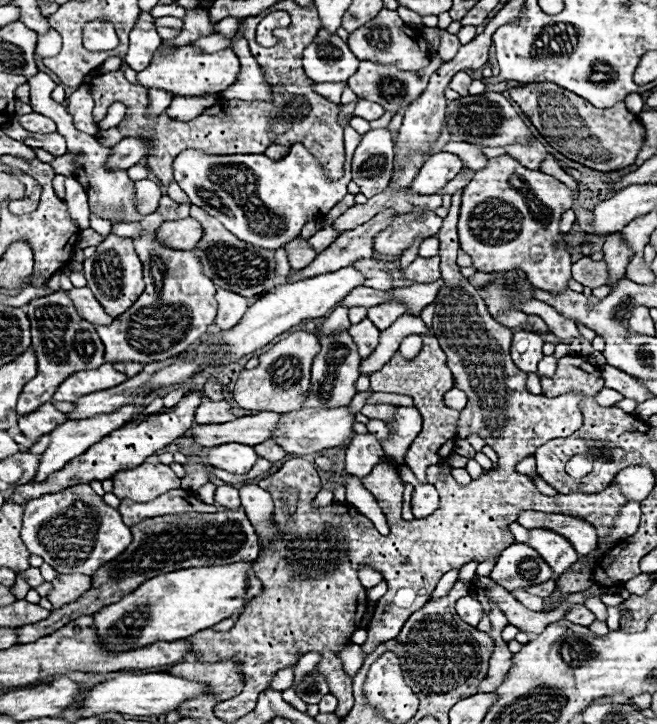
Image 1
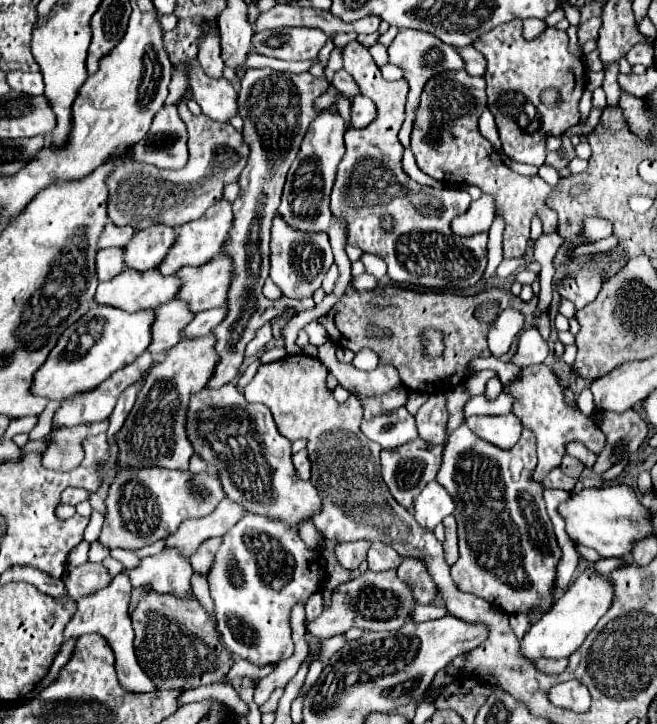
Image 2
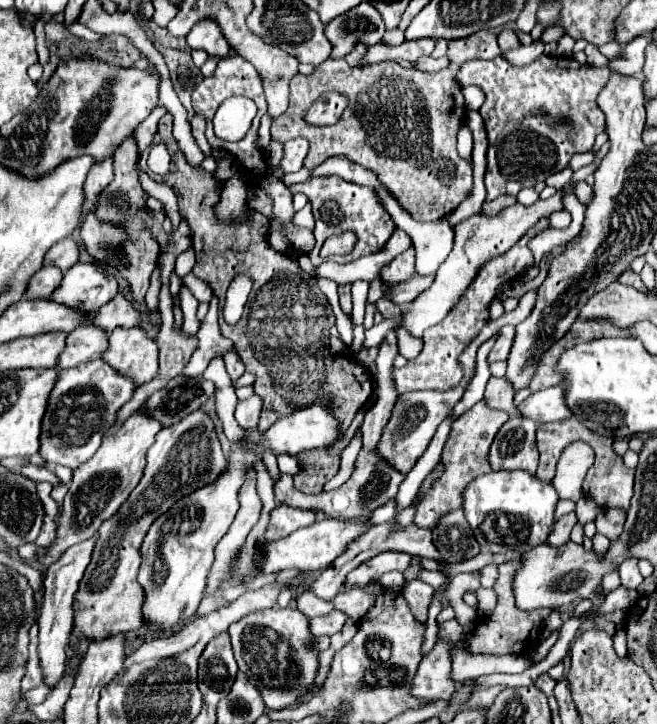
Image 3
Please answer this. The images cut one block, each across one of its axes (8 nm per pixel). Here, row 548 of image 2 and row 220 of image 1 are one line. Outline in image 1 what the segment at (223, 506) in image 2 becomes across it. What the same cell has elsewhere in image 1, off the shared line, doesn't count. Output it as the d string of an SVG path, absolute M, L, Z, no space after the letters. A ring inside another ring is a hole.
M188 216L174 222L162 222L156 234L164 246L174 246L174 250L192 250L202 238L202 226L198 220Z

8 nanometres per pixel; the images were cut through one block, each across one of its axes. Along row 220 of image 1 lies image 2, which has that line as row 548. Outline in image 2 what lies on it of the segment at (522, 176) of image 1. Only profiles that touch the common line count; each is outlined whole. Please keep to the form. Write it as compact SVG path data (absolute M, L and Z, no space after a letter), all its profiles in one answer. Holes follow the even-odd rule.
M463 422L450 436L450 446L446 446L444 450L442 468L436 478L446 488L446 492L452 494L456 504L454 518L458 524L460 558L452 566L454 582L462 592L476 594L508 614L528 612L530 608L538 606L538 610L530 614L532 622L536 622L554 602L552 586L556 576L556 564L560 560L556 534L542 498L542 484L532 480L534 468L536 468L536 438L534 434L530 434L530 430L524 428L520 442L512 450L502 450L474 436Z

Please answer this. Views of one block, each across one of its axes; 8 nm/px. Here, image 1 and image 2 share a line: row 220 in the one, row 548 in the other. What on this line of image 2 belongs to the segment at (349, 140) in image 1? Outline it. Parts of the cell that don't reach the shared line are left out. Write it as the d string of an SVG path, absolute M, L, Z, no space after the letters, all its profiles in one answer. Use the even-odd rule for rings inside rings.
M244 514L244 518L224 534L224 542L216 554L214 568L210 572L210 594L216 606L218 630L226 648L252 664L270 664L290 658L294 652L294 642L290 638L290 610L296 602L306 602L312 592L322 588L326 574L326 562L316 550L308 550L300 540L298 532L294 532L284 522L274 522L266 516Z

